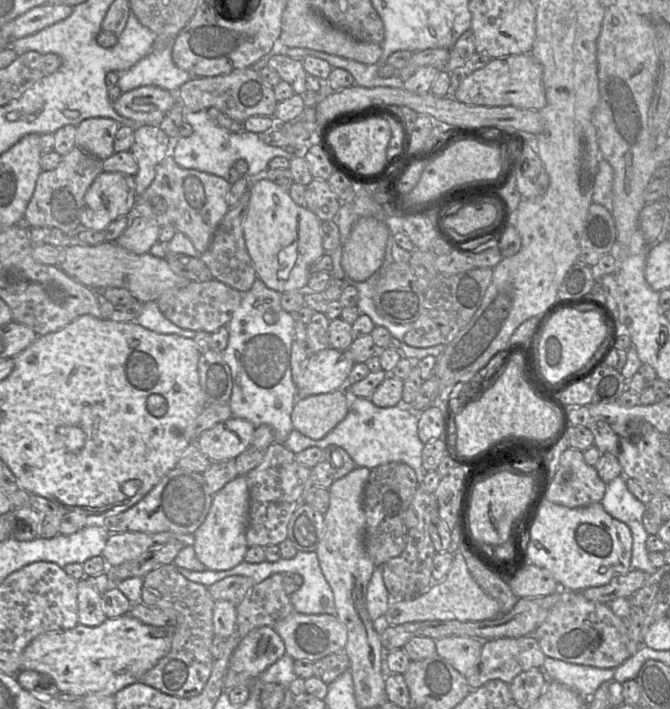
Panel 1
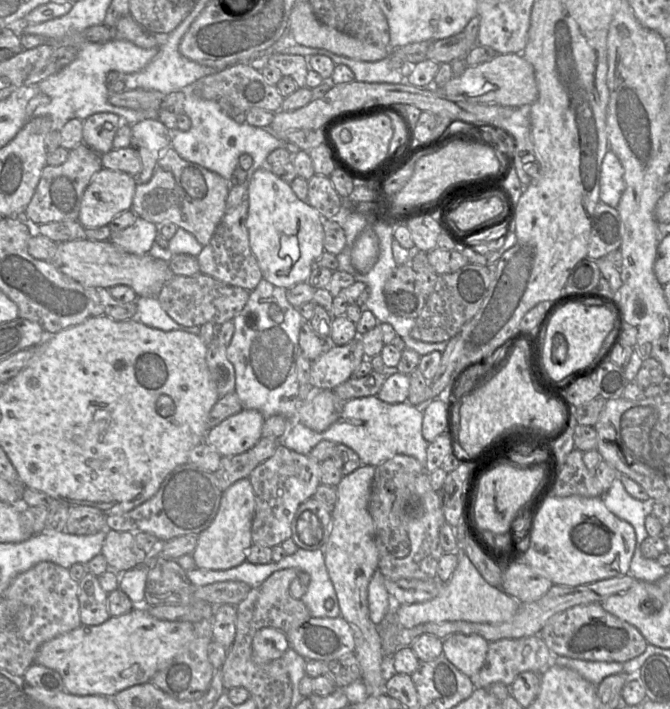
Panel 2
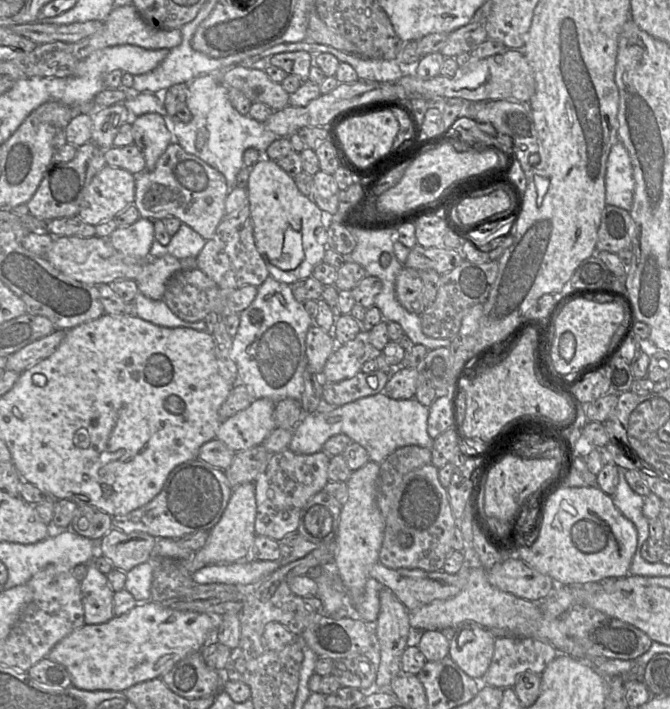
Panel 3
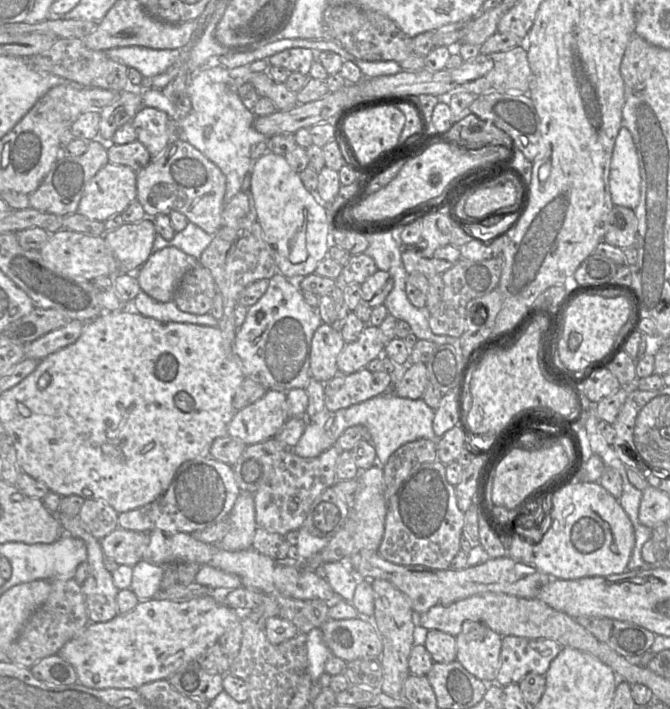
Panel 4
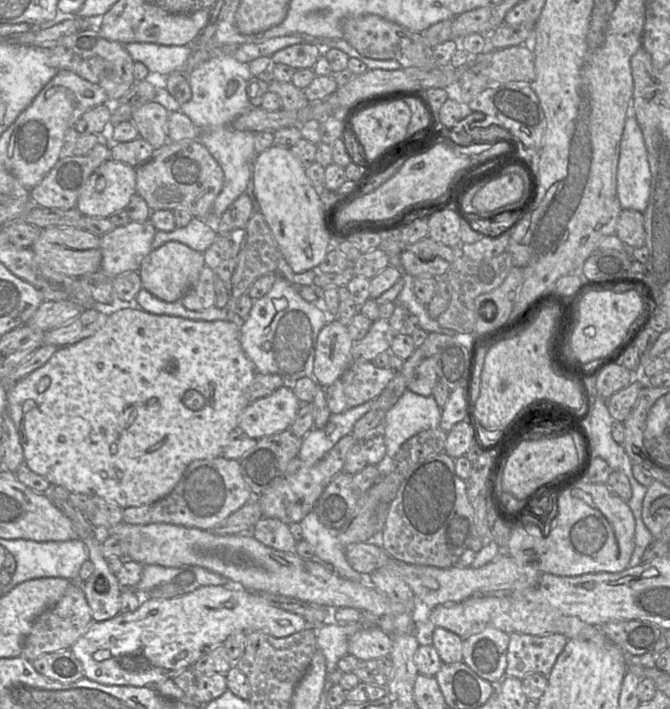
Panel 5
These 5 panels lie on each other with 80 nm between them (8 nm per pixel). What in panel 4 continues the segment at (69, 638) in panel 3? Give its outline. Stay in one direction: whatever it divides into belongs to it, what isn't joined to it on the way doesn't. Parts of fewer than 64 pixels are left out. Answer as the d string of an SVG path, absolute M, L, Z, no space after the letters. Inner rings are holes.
M213 593L202 597L186 601L172 601L166 599L151 598L148 600L139 600L139 603L127 613L118 613L114 618L107 622L90 622L79 634L69 640L58 652L58 654L69 662L77 673L78 683L93 689L137 689L143 684L161 679L168 679L180 667L189 662L197 660L210 646L218 642L218 639L236 623L240 623L241 618L237 610L229 608L217 601Z

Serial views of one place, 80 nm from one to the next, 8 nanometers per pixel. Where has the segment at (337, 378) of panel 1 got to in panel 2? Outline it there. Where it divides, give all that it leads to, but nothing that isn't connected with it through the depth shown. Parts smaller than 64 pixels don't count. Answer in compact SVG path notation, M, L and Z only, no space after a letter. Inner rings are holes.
M360 336L343 346L328 345L328 348L311 364L311 383L321 390L333 390L353 377L354 371L366 359Z

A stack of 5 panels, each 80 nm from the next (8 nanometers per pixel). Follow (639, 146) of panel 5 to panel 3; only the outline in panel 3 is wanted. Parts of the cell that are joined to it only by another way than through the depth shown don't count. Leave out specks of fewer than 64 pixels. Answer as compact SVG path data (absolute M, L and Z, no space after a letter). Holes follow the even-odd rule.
M618 141L612 146L607 159L605 174L605 201L629 211L633 204L635 180L629 154Z

